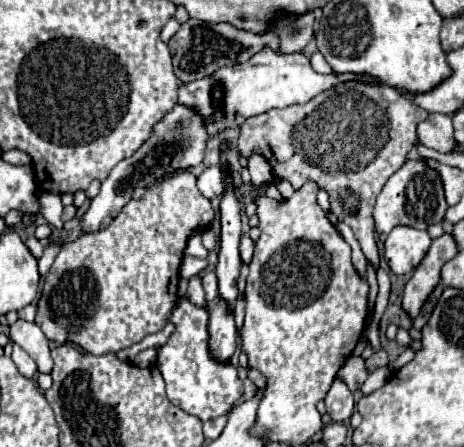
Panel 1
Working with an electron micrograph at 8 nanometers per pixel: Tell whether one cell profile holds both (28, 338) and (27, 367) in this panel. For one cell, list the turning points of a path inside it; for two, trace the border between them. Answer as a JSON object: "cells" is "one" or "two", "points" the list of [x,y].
{"cells":"two","points":[[13,343],[21,346],[29,356],[33,357],[33,360],[37,363],[38,373]]}

